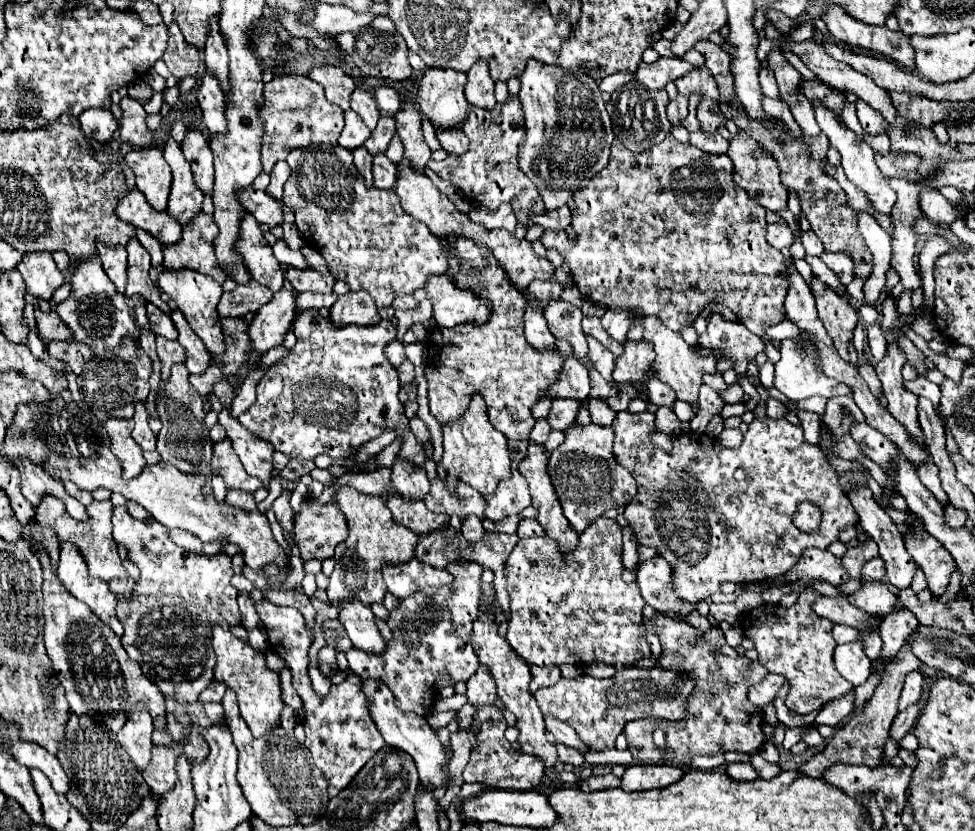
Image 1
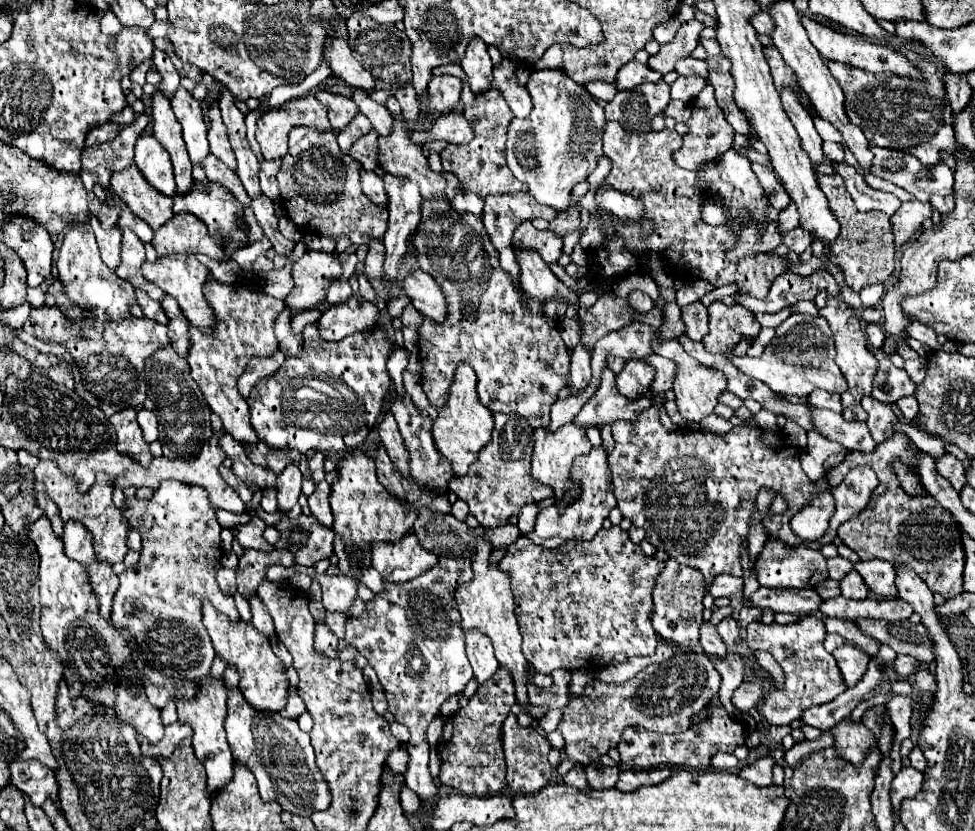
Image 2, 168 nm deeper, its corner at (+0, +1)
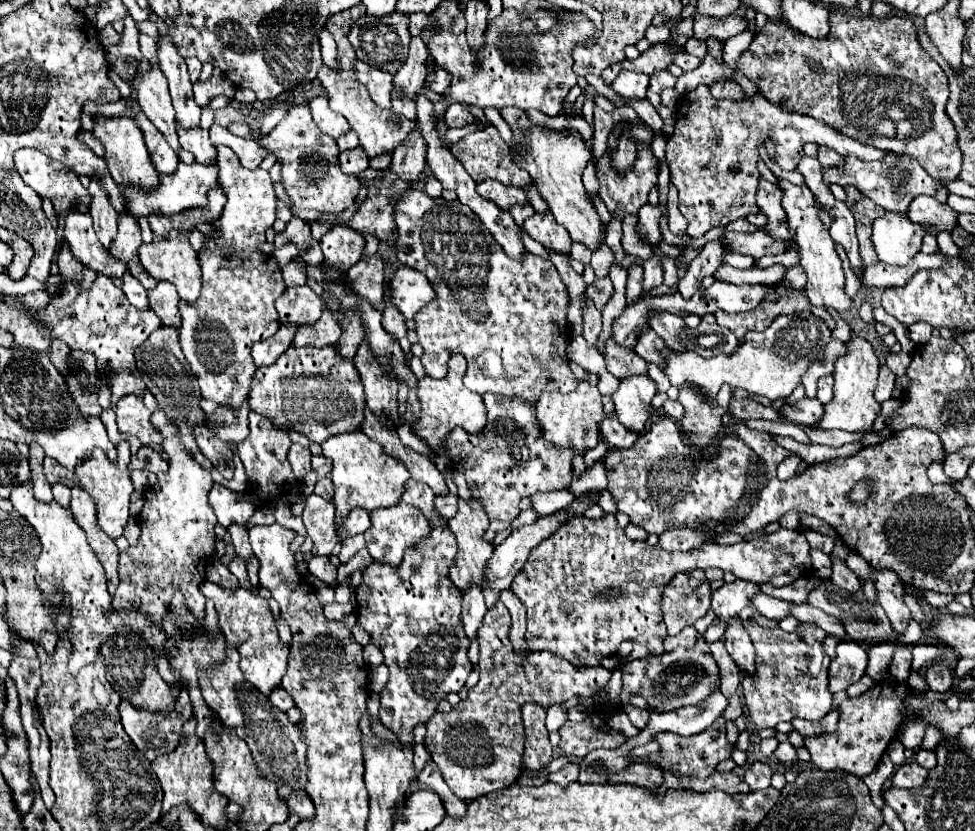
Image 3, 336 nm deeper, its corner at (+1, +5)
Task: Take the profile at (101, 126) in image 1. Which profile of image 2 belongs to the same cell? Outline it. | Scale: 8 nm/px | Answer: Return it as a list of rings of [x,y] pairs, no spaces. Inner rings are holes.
[[[102,123],[86,135],[86,145],[98,145],[98,143],[112,141],[118,133],[120,133],[120,127],[116,123]]]

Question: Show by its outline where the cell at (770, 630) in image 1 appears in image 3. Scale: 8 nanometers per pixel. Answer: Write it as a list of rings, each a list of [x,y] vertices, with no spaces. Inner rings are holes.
[[[747,619],[743,621],[743,627],[751,635],[751,641],[755,645],[755,671],[743,675],[743,695],[747,701],[749,715],[757,729],[763,727],[775,727],[781,721],[791,721],[793,717],[801,719],[821,719],[831,709],[833,695],[829,693],[829,681],[827,681],[827,667],[829,667],[829,655],[823,651],[823,639],[827,637],[821,627],[813,623],[799,623],[793,633],[785,633],[779,627],[765,629],[757,625],[755,621]]]

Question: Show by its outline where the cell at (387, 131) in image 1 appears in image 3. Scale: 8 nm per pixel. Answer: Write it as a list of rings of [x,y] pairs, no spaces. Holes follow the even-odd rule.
[[[361,147],[341,151],[339,153],[339,167],[343,171],[347,171],[349,175],[359,175],[369,167],[369,157],[365,155],[365,151],[361,151]]]

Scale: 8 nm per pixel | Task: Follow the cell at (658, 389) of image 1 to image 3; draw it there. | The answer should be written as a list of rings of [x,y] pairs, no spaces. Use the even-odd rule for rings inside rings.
[[[653,329],[645,331],[639,337],[637,345],[635,345],[635,351],[637,351],[639,357],[643,357],[647,363],[655,363],[659,367],[665,367],[665,357],[661,355],[663,349],[667,349],[667,345],[665,345],[665,341]]]

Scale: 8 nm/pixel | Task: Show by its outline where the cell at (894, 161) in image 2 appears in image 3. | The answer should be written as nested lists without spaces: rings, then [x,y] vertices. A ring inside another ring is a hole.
[[[699,85],[697,89],[689,91],[689,95],[683,95],[681,105],[675,111],[675,131],[667,143],[671,183],[679,189],[679,211],[689,221],[689,237],[701,237],[713,227],[725,227],[735,219],[745,219],[751,213],[759,213],[755,203],[759,183],[757,147],[763,145],[767,137],[775,141],[775,161],[785,171],[796,169],[803,157],[803,145],[809,141],[831,147],[843,157],[855,155],[865,163],[885,159],[891,153],[841,135],[831,125],[813,117],[783,111],[761,95],[751,101],[731,103],[729,99],[715,99],[707,85]]]

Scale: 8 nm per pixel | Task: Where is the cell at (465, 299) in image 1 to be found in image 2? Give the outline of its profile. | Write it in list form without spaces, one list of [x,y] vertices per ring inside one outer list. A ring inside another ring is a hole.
[[[412,269],[404,279],[402,291],[424,317],[430,317],[438,323],[446,319],[446,301],[432,275],[424,273],[422,269]]]

